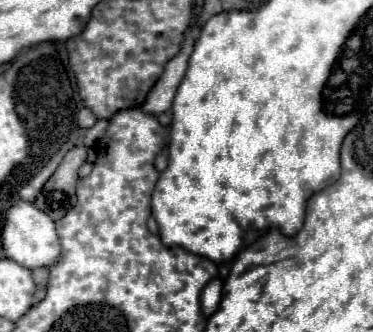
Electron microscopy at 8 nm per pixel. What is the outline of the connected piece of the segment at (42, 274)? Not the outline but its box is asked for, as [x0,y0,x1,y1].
[32,268,48,300]

